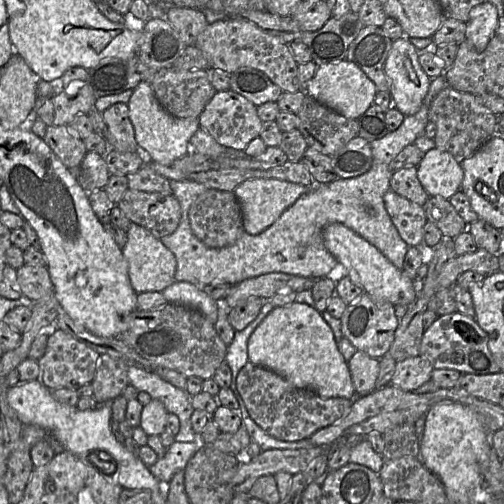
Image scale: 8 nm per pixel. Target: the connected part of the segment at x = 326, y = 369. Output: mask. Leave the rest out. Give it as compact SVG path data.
M294 301L271 310L248 340L248 360L322 398L355 399L351 374L333 331L321 313L307 304Z

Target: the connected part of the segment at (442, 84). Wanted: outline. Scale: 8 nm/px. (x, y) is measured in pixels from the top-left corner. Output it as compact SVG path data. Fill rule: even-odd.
M444 75L431 78L428 93L419 111L414 115L405 116L404 121L395 131L390 132L383 138L370 141L373 162L371 168L366 173L350 179L338 178L325 184L314 183L314 186L309 186L311 189L307 193L303 194L265 231L257 235L243 233L231 246L210 248L197 239L191 229L189 221L190 206L198 196L207 191L208 188L203 184L189 180L170 181L172 194L180 204L181 219L177 229L172 234L160 240L175 256L177 263L175 281L189 282L196 286L208 284L236 285L243 280L269 273L285 273L314 279L323 277L334 279L334 275L340 273L340 265L336 258L327 250L323 239L323 229L332 223L340 223L354 231L376 247L396 268L402 271L404 258L409 246L400 237L384 207L384 195L390 189L390 179L393 173L390 168L390 163L407 145L414 143L417 137L423 136L429 119L428 114L431 102L446 86L447 81Z

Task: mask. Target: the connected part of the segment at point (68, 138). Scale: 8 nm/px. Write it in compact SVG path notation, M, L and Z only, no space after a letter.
M47 126L43 139L70 170L78 169L87 154L84 142L78 139L67 126Z

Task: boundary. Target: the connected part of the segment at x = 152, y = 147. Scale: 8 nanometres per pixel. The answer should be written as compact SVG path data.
M141 82L133 89L127 105L137 144L151 161L166 164L190 152L190 139L199 130L198 119L179 119L170 115L158 102L151 83Z

